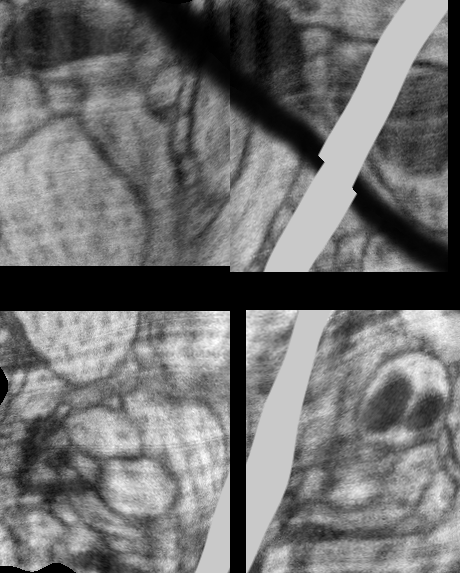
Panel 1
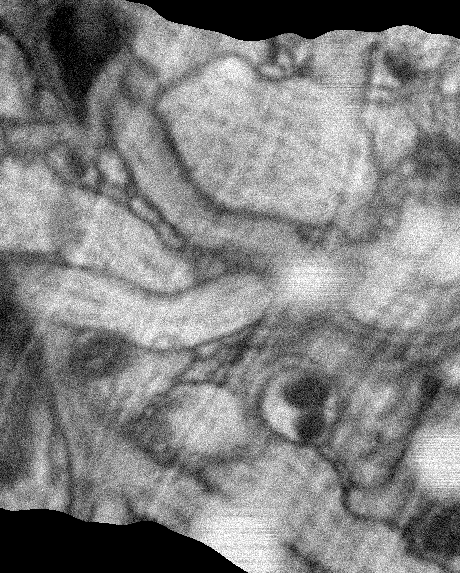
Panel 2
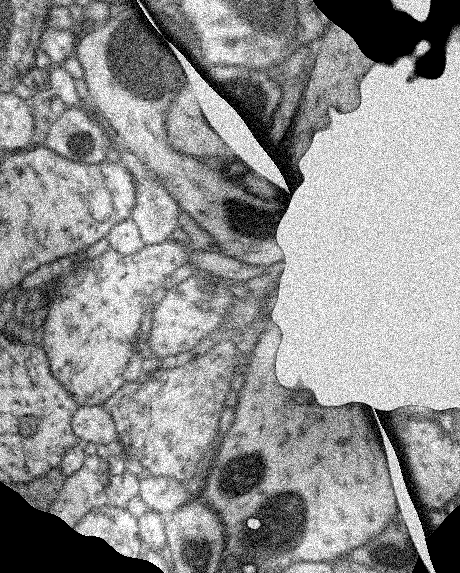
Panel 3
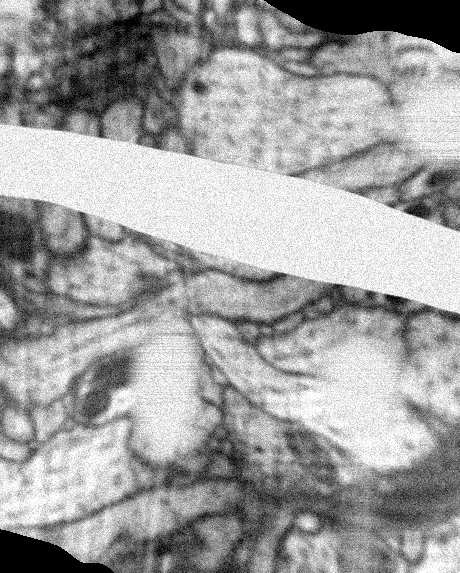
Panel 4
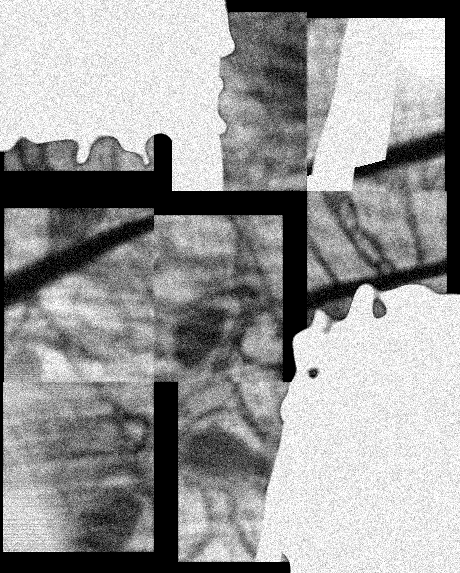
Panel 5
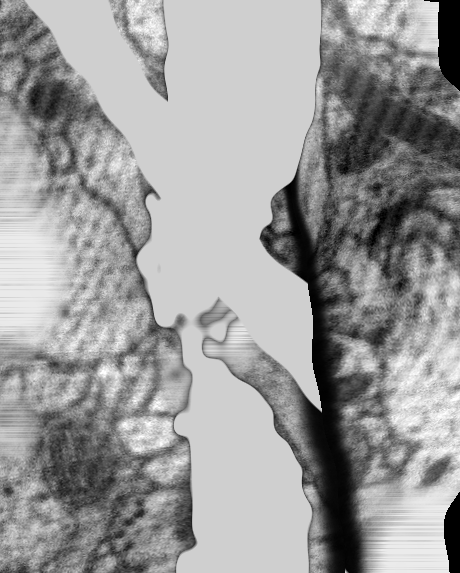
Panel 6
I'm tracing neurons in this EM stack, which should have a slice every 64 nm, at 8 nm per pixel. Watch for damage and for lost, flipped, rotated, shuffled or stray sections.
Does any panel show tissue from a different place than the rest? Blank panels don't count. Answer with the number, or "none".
3

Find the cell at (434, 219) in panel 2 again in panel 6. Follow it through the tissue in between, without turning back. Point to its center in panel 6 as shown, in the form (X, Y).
(146, 434)

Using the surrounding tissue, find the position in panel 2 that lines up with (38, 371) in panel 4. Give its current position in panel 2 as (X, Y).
(382, 410)

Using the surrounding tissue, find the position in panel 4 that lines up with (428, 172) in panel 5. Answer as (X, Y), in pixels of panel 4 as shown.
(173, 138)

